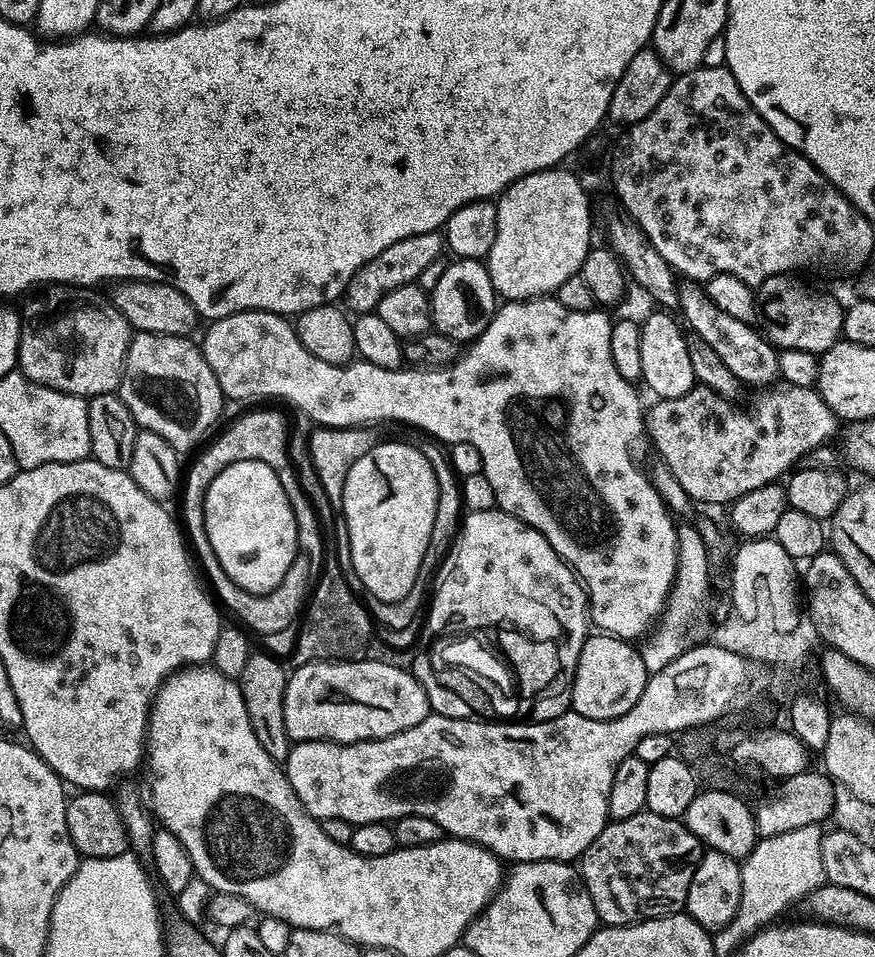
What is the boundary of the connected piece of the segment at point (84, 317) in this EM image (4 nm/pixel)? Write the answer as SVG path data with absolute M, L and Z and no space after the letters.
M53 284L45 287L37 300L22 308L20 317L20 351L18 368L31 380L44 384L48 388L57 388L59 392L68 392L72 396L106 396L115 393L120 387L124 373L124 359L128 353L128 344L134 335L128 326L128 319L112 304L107 295L99 296L99 291L88 286L71 284Z

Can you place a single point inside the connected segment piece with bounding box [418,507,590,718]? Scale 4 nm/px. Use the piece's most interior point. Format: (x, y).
(499, 568)

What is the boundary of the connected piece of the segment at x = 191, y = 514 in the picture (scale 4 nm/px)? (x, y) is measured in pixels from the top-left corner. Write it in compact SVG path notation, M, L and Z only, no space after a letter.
M254 410L242 415L236 419L196 460L191 466L189 472L187 469L184 484L190 488L190 492L182 492L180 500L182 501L182 520L185 529L192 526L192 520L204 520L204 498L205 490L208 489L210 482L221 473L228 465L232 465L238 461L260 461L266 463L278 476L278 480L282 483L282 488L285 490L287 497L290 498L292 509L295 514L295 522L299 520L312 520L312 524L318 521L318 515L313 505L309 503L308 498L301 488L301 484L296 476L294 467L288 455L289 442L288 424L286 426L283 416L274 410Z

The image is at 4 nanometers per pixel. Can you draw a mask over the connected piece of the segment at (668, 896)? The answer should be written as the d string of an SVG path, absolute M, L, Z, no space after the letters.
M645 810L630 818L605 823L598 838L594 838L584 855L579 857L578 871L596 906L597 917L608 926L627 926L639 924L642 920L653 920L656 916L670 916L674 912L685 911L690 882L701 855L700 840L688 829L687 824Z

